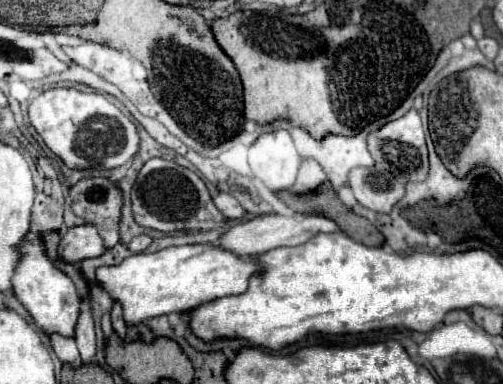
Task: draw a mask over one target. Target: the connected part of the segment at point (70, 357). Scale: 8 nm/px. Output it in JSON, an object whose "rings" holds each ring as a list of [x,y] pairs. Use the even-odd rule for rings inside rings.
{"rings":[[[51,334],[51,346],[57,354],[57,358],[61,362],[67,362],[71,366],[81,366],[81,358],[79,358],[79,350],[77,350],[77,344],[73,338],[67,338],[67,336],[61,336],[61,334]]]}

